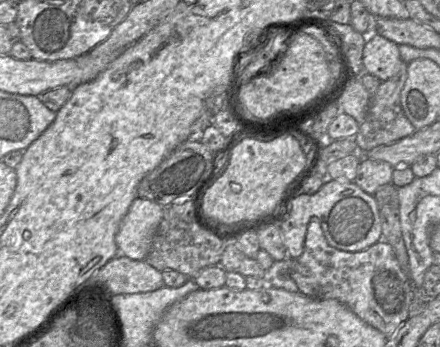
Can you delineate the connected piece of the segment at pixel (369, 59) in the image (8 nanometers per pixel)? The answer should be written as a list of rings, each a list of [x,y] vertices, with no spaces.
[[[373,33],[367,37],[362,61],[365,73],[386,81],[398,73],[402,59],[398,44]]]

